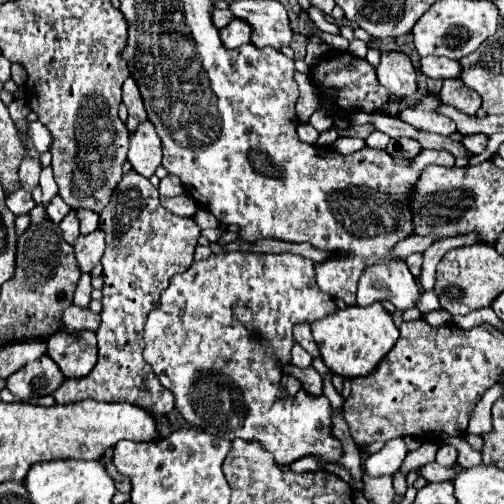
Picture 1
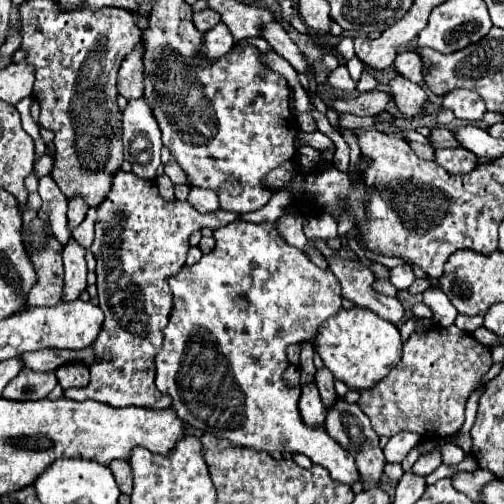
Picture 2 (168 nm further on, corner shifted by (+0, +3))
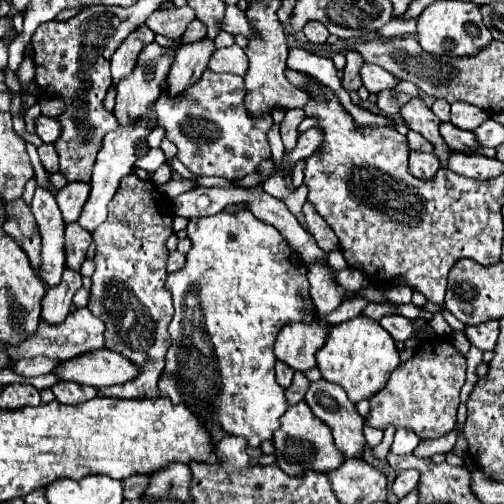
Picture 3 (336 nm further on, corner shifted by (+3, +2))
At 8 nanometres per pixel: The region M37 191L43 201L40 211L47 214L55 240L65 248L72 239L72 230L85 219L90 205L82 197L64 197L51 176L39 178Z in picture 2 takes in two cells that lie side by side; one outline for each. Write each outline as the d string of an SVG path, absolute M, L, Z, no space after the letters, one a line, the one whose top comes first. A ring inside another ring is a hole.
M51 176L39 178L37 191L43 201L40 211L47 214L55 240L65 248L72 239L72 230L67 220L68 198L63 196Z
M71 197L71 199L68 199L67 220L70 230L81 224L88 209L90 209L90 205L87 205L82 197Z

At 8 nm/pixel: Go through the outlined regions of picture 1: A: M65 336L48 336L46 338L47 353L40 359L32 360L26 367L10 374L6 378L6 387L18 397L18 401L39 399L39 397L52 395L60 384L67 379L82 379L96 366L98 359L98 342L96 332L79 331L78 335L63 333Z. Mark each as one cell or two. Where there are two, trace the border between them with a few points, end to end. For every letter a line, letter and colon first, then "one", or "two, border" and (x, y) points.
A: two, border (46, 355), (52, 359), (59, 370), (66, 376)

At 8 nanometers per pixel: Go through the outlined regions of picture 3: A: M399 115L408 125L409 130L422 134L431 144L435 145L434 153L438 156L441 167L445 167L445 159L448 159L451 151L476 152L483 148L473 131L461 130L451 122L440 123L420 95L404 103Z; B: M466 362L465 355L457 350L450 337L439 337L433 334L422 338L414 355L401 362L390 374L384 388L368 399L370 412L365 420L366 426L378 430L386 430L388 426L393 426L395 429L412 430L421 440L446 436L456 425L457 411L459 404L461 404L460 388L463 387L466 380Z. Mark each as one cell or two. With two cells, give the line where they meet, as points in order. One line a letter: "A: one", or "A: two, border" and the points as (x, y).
A: two, border (440, 123), (438, 126), (439, 136), (450, 151)
B: one

